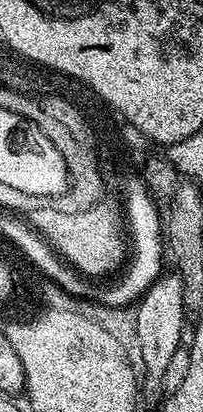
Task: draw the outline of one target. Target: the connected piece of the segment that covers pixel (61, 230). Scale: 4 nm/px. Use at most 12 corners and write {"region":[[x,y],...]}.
{"region":[[106,201],[85,215],[37,211],[32,226],[74,271],[112,276],[126,220]]}

